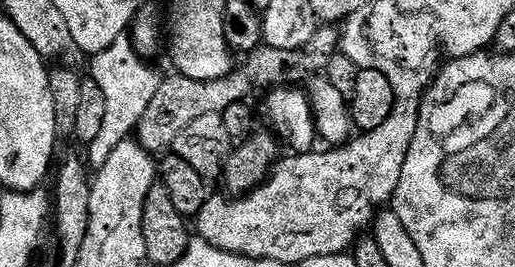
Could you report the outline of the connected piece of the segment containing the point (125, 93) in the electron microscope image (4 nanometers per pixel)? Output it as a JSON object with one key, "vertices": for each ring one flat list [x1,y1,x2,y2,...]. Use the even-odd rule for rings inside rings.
{"vertices":[[130,37,118,38,109,48,90,59,91,70,89,77,105,92,105,125,101,128,101,136,90,143,92,167,98,168,109,160,113,148,117,144,128,141,138,131,139,122,145,116,145,108,153,104,159,94,161,74,151,67,152,63,144,59,143,55,135,48]]}

